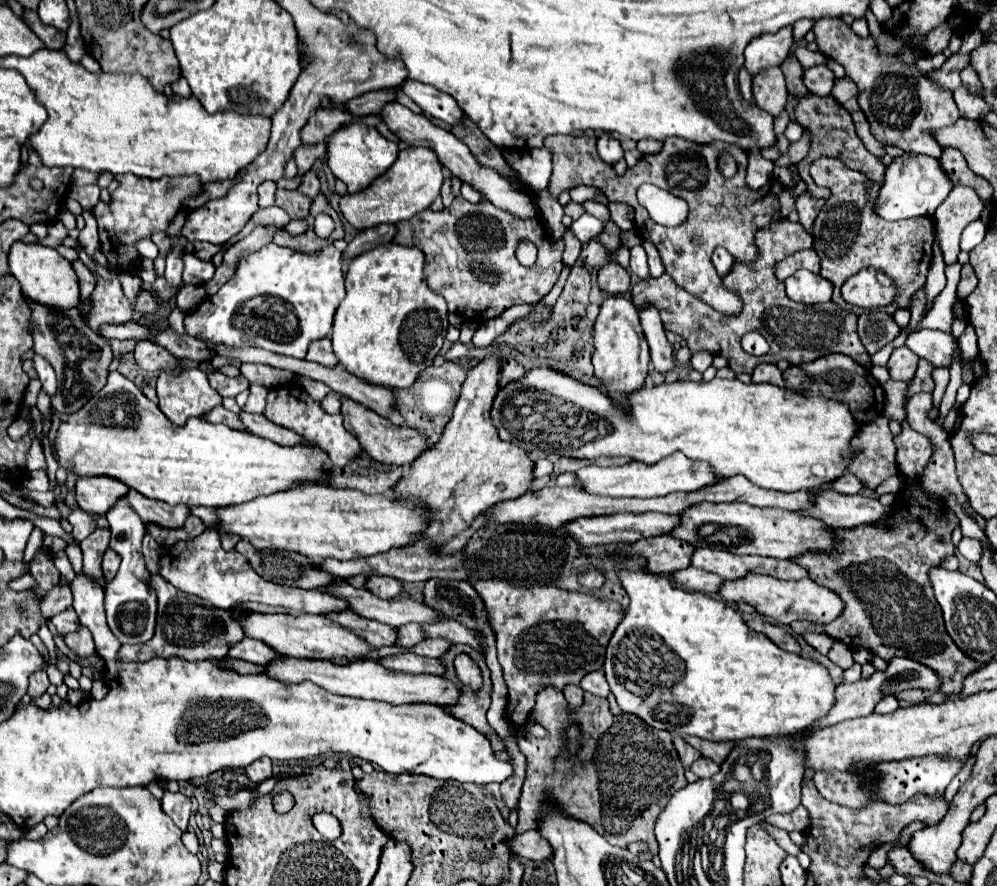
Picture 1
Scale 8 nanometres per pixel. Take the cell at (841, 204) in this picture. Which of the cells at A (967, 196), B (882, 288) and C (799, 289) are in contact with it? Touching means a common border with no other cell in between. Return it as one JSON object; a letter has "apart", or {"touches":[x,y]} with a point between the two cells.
{"A":{"touches":[934,225]},"B":{"touches":[865,268]},"C":{"touches":[830,282]}}

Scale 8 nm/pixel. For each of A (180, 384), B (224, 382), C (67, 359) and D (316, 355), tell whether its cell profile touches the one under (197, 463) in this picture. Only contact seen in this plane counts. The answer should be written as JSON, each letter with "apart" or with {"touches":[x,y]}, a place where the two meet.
{"A":{"touches":[171,420]},"B":"apart","C":{"touches":[93,396]},"D":"apart"}

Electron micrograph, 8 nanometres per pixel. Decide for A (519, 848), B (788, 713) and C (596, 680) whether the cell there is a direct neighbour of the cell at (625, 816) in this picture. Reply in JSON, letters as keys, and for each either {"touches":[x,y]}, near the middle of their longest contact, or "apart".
{"A":{"touches":[525,831]},"B":{"touches":[647,723]},"C":{"touches":[595,694]}}

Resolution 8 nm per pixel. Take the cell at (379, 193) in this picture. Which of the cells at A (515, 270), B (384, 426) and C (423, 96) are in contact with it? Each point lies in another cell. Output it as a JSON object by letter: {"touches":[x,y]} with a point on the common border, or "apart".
{"A":{"touches":[412,215]},"B":"apart","C":"apart"}

